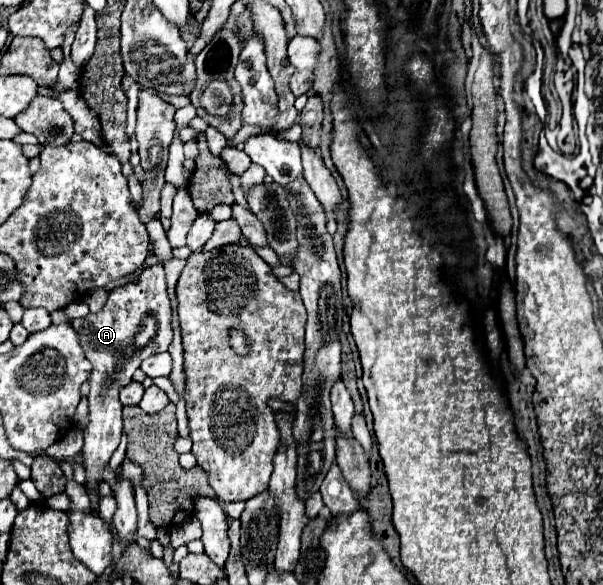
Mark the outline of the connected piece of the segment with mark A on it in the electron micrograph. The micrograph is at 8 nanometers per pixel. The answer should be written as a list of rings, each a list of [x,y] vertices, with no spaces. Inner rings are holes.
[[[160,264],[148,266],[138,280],[120,286],[108,294],[108,302],[102,308],[100,314],[88,314],[86,318],[74,320],[72,326],[80,334],[80,344],[86,354],[86,358],[92,362],[94,370],[90,374],[90,410],[96,410],[96,418],[90,418],[90,422],[96,422],[96,438],[92,438],[92,430],[84,430],[84,468],[86,468],[86,486],[90,490],[90,498],[98,500],[98,482],[102,480],[100,472],[104,464],[108,464],[110,456],[120,444],[122,434],[122,404],[118,400],[118,392],[122,386],[126,386],[134,374],[134,370],[146,360],[148,356],[166,352],[172,342],[172,326],[170,326],[170,300],[166,292],[166,280],[164,280],[164,268]],[[146,316],[156,318],[156,334],[148,340],[146,346],[136,346],[136,334],[142,328],[142,320]]]

